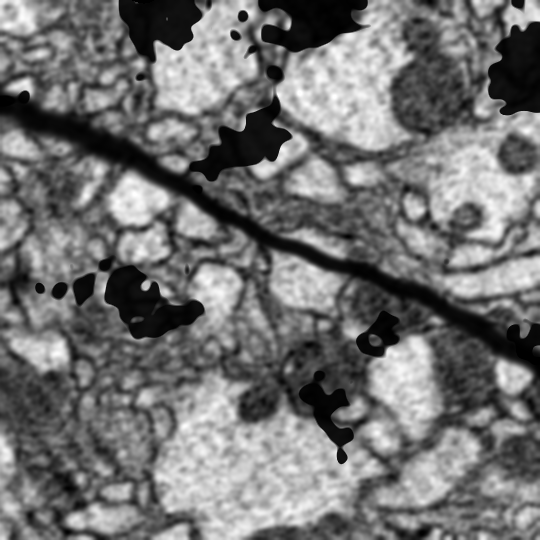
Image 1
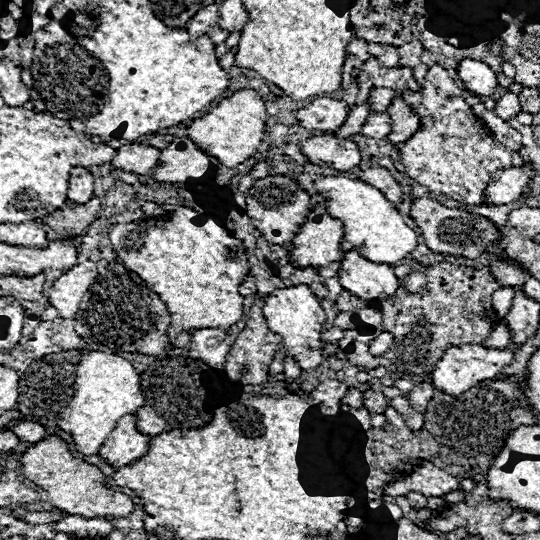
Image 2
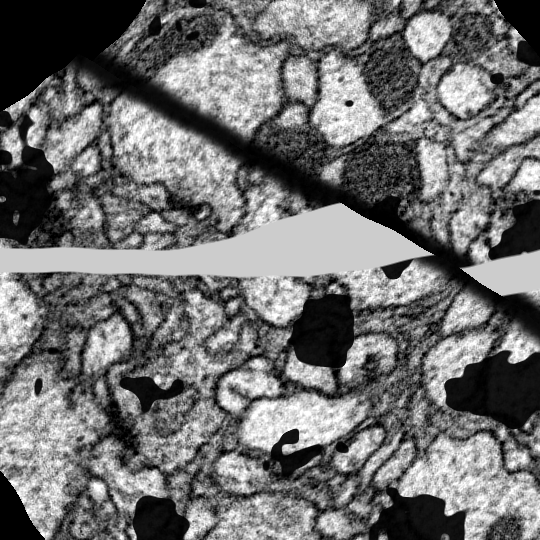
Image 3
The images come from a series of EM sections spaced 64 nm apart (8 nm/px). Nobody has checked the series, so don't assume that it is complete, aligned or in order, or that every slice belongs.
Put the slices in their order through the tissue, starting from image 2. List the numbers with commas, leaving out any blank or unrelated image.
2, 1, 3

